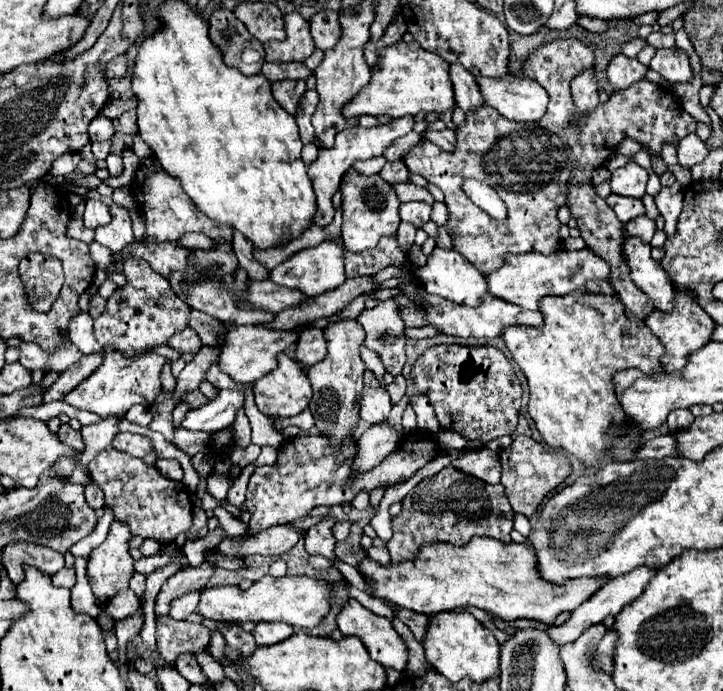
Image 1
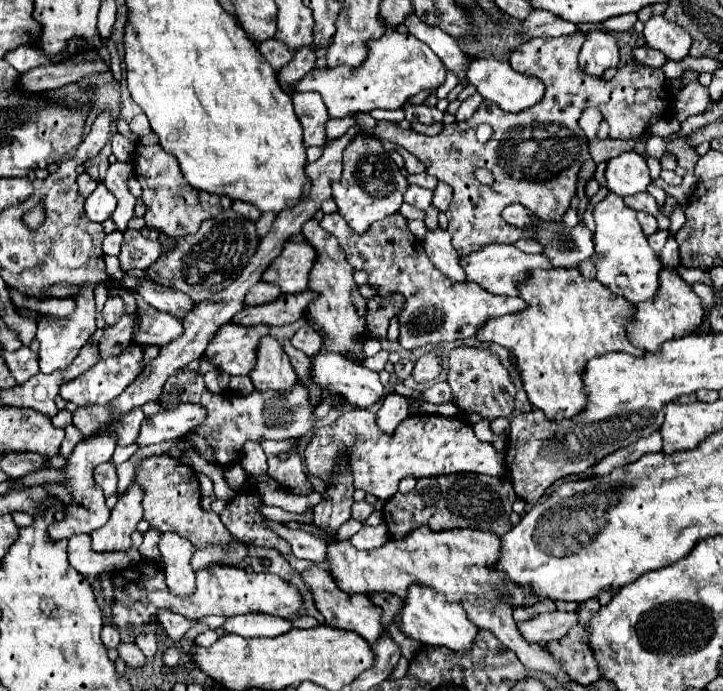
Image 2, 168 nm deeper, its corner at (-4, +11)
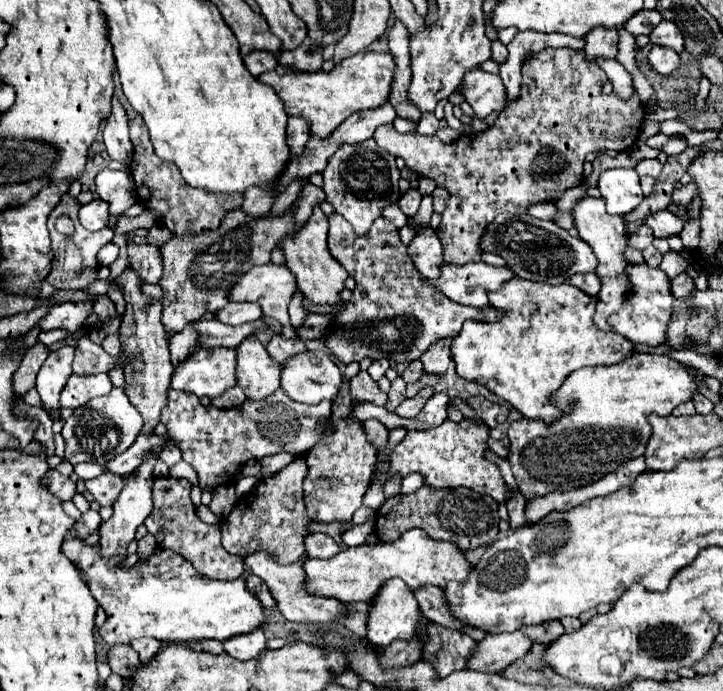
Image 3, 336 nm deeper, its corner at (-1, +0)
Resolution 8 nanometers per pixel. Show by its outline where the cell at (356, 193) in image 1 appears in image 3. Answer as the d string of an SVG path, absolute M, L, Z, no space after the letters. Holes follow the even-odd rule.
M373 138L365 140L365 144L339 148L329 158L329 164L323 172L323 190L327 194L327 202L353 226L357 236L369 232L373 220L381 216L383 208L399 202L401 192L397 184L399 168L395 166L395 158L383 148L377 148Z

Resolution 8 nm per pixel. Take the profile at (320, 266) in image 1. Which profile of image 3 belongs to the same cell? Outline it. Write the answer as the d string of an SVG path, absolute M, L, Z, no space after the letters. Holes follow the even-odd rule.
M265 264L251 268L229 292L229 298L235 302L257 302L263 308L265 316L271 316L281 322L283 338L293 338L295 330L287 324L287 304L293 298L297 286L293 272L283 264Z

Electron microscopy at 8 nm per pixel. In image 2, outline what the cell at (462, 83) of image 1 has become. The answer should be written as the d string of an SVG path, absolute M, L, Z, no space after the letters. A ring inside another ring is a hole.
M410 13L404 19L404 25L408 27L408 33L414 35L416 39L424 41L440 59L442 63L452 69L460 81L466 81L466 69L468 69L468 55L464 55L456 43L454 37L450 37L448 33L444 33L440 27L430 27L424 21L418 19L416 13Z

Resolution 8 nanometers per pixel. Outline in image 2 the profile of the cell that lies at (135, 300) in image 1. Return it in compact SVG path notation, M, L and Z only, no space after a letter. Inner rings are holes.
M110 297L104 305L104 311L102 311L106 325L114 325L122 315L124 315L124 301L120 297Z

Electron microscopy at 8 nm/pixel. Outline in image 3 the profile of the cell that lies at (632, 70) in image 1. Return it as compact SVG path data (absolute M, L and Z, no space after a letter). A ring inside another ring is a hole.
M653 46L649 50L649 56L647 56L651 68L659 74L671 74L677 66L679 66L679 56L677 52L669 50L669 48L663 48L663 46Z

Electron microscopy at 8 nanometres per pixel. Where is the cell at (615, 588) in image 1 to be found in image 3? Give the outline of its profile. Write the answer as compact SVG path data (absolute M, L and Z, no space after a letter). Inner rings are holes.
M519 630L497 636L491 634L479 642L477 652L469 660L469 668L477 672L497 672L515 660L521 660L521 656L525 656L533 644L535 642Z

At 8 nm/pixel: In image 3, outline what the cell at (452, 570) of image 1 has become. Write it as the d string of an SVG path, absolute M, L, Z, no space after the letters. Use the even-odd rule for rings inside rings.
M413 528L407 530L401 538L397 538L391 544L379 542L377 546L355 546L341 550L337 556L329 560L309 558L305 562L305 574L307 574L307 592L317 596L331 596L341 602L371 602L373 596L381 590L381 584L391 578L401 578L411 590L423 588L427 584L445 588L447 582L465 582L469 578L469 572L473 566L469 564L463 550L459 550L453 542L433 540L423 530Z

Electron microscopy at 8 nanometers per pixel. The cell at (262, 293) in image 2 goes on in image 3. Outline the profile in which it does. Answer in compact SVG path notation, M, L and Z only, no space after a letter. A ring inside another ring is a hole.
M231 302L221 312L215 314L217 320L221 320L223 324L231 324L231 326L237 326L243 322L253 322L261 316L263 316L261 306L251 304L251 302Z

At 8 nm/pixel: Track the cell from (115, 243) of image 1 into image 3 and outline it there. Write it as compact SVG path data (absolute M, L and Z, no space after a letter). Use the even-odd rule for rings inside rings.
M103 168L95 178L95 192L101 200L109 202L111 216L121 216L129 206L137 202L137 190L133 176L125 170L109 170Z

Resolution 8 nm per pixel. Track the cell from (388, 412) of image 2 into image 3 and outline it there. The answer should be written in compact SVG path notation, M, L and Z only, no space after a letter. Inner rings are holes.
M431 388L421 390L415 398L407 398L405 402L401 402L401 404L395 408L395 414L401 416L401 418L415 418L415 416L421 412L421 408L425 406L427 398L431 398L431 394L433 394Z

